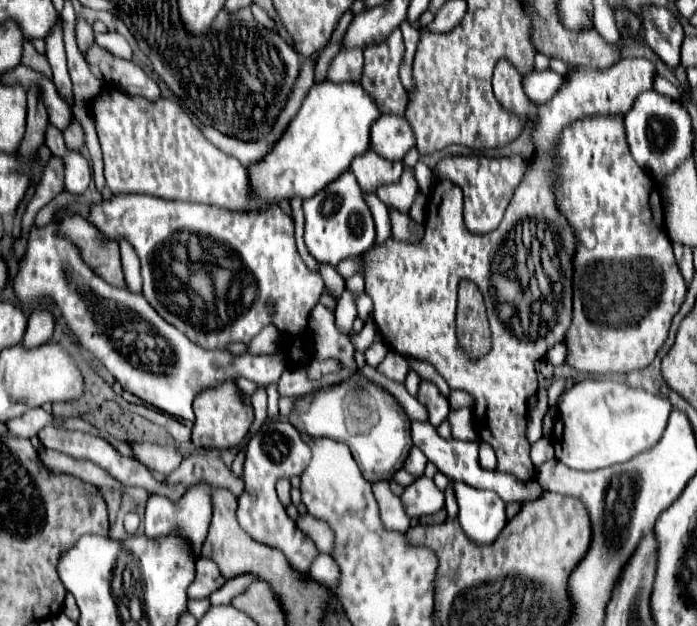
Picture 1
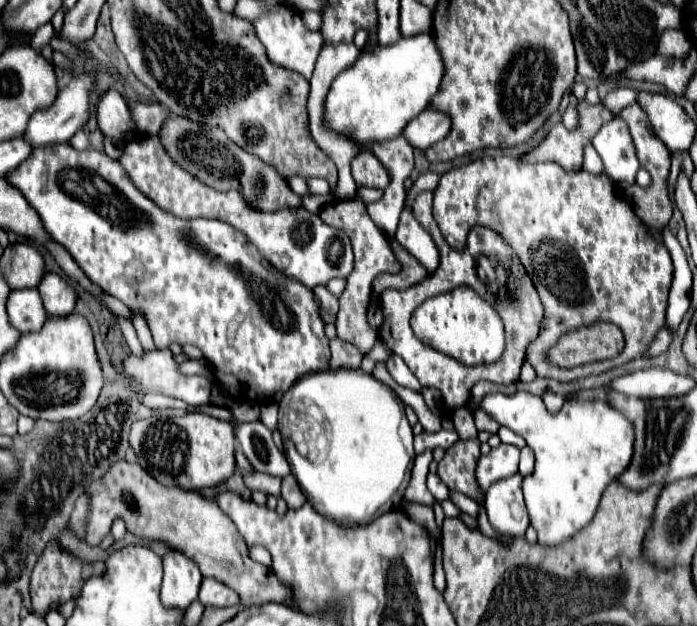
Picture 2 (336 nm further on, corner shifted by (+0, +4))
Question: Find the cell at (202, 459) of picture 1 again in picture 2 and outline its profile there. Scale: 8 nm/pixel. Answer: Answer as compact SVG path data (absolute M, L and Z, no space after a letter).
M262 546L249 547L249 555L253 560L267 567L270 567L272 564L272 558L269 551Z

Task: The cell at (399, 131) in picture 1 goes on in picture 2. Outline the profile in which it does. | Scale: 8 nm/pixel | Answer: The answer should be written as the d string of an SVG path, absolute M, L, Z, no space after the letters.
M426 109L422 111L408 127L404 129L404 137L412 147L418 149L428 149L440 139L444 139L450 133L450 115L438 109Z

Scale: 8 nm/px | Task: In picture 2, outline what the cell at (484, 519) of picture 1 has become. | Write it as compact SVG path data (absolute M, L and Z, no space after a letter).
M522 475L500 479L486 491L486 513L490 525L510 537L524 537L530 519L522 497Z

